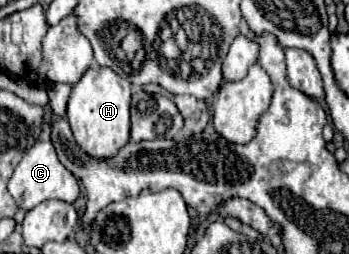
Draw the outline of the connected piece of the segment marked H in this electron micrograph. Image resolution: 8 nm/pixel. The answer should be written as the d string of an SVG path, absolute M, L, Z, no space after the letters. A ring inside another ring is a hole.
M101 65L87 69L87 73L83 73L83 77L73 85L67 103L67 119L77 145L91 157L113 157L129 141L129 103L129 81L123 81L123 77L119 77L113 69Z

